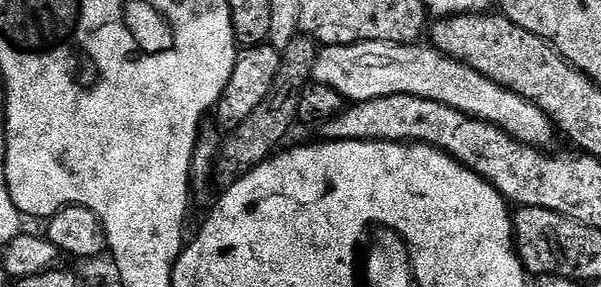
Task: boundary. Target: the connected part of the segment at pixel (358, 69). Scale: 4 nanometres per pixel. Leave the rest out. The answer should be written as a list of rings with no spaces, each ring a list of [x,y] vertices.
[[[360,41],[354,45],[327,45],[317,54],[312,80],[323,83],[327,87],[335,87],[335,91],[339,91],[341,97],[353,103],[367,99],[383,99],[383,95],[419,95],[419,99],[431,99],[435,103],[443,103],[447,107],[455,107],[469,117],[504,129],[507,135],[511,135],[522,145],[549,147],[552,146],[549,144],[553,141],[553,133],[555,134],[553,122],[542,109],[535,107],[535,103],[523,99],[519,95],[515,95],[515,91],[487,79],[487,75],[479,75],[479,71],[472,70],[464,61],[459,61],[455,57],[447,57],[437,48],[425,43],[400,45],[390,41]]]

